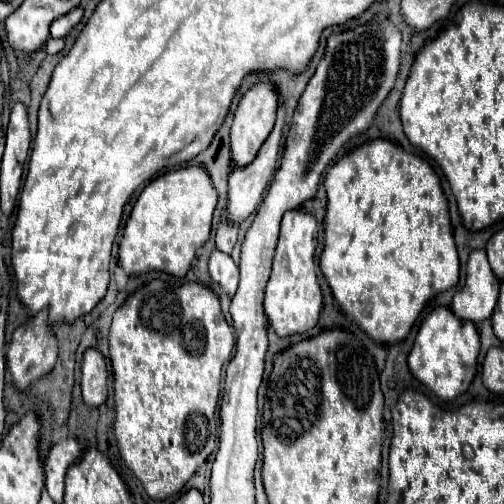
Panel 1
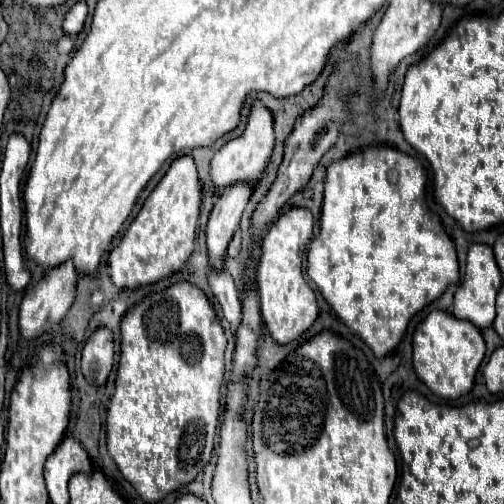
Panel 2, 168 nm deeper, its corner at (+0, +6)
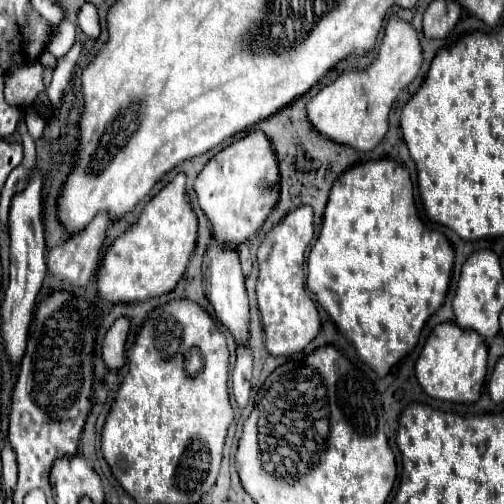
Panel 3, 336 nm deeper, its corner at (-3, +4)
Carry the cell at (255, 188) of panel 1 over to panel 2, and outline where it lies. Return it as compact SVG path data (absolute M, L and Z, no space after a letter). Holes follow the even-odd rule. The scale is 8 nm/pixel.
M237 184L225 190L217 198L217 204L207 222L207 254L209 266L213 270L223 270L227 258L227 246L239 228L241 214L251 198L251 188L247 184Z

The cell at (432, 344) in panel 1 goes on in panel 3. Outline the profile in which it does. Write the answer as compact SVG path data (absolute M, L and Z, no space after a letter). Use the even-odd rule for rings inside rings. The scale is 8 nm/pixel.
M442 322L434 326L416 360L416 378L432 398L448 402L476 402L486 378L486 356L488 348L478 332L464 330L456 322Z

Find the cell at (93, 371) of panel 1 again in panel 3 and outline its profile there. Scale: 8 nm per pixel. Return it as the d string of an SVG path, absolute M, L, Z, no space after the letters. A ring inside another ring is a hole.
M118 318L114 324L108 328L104 342L102 342L102 362L106 364L108 370L118 370L124 364L124 344L128 336L128 318Z

